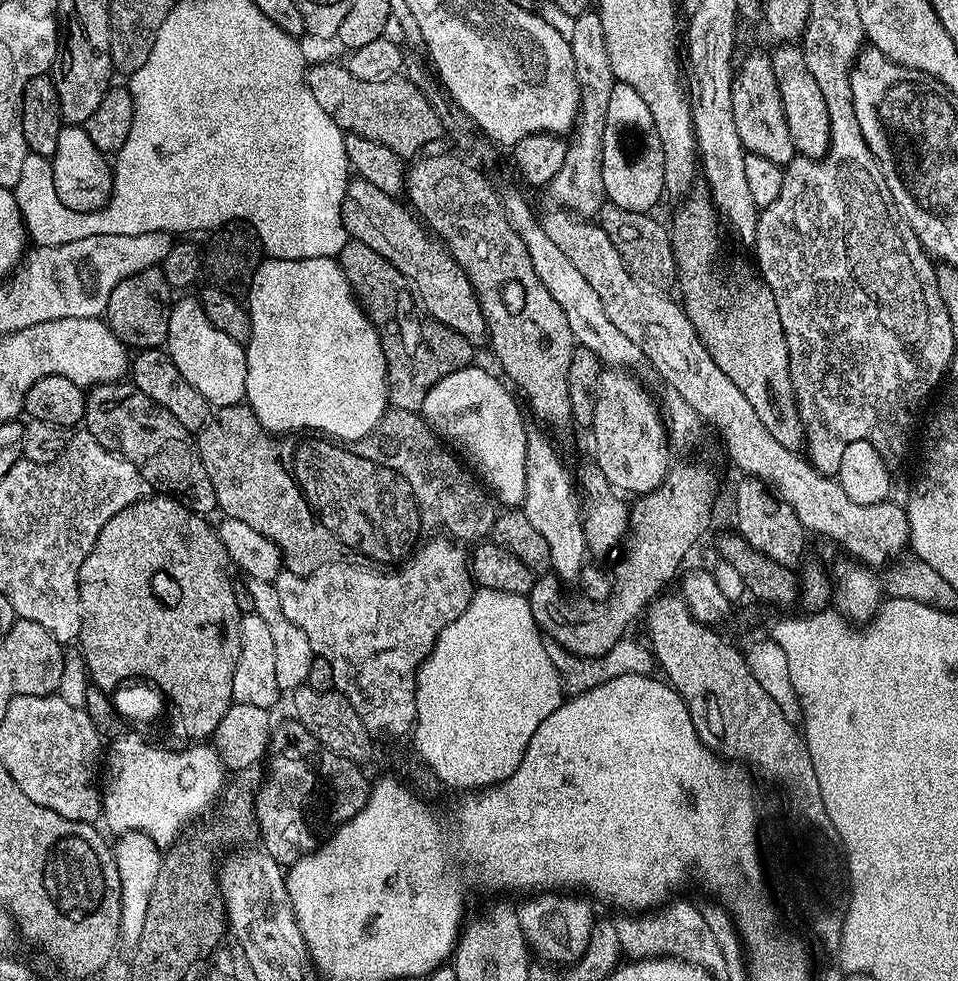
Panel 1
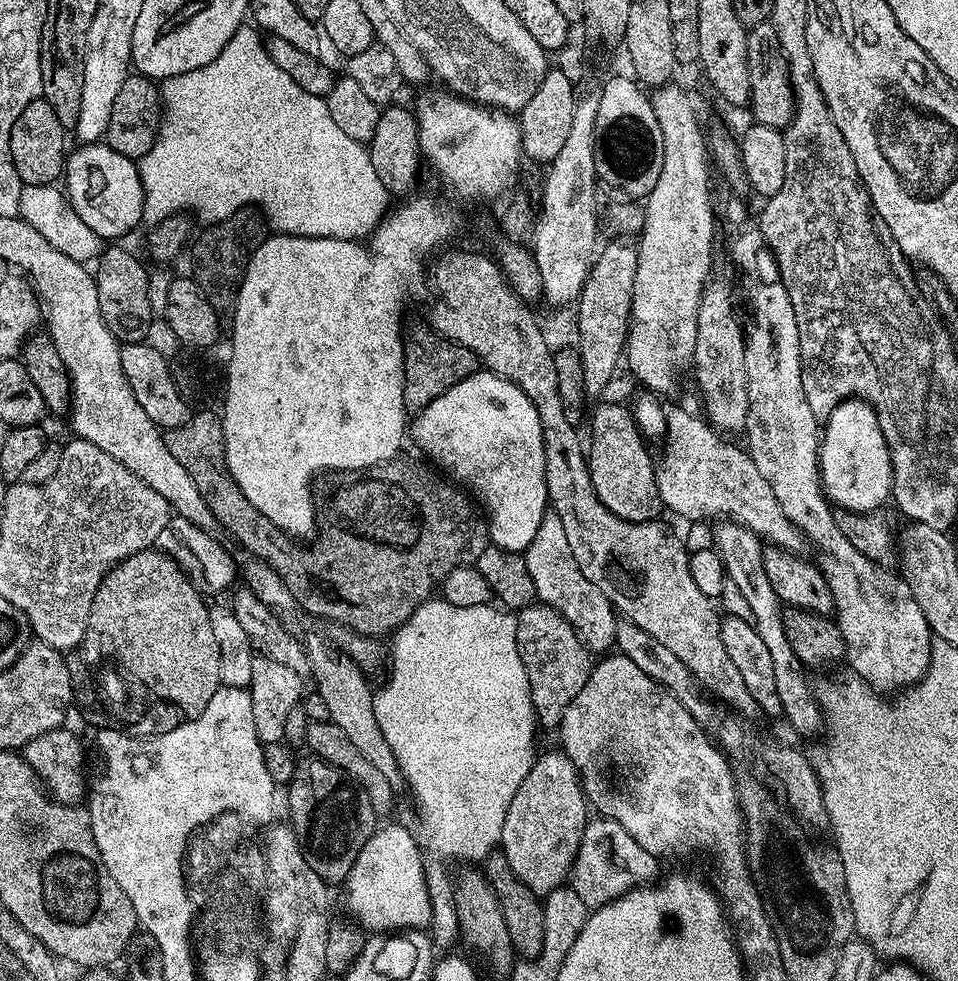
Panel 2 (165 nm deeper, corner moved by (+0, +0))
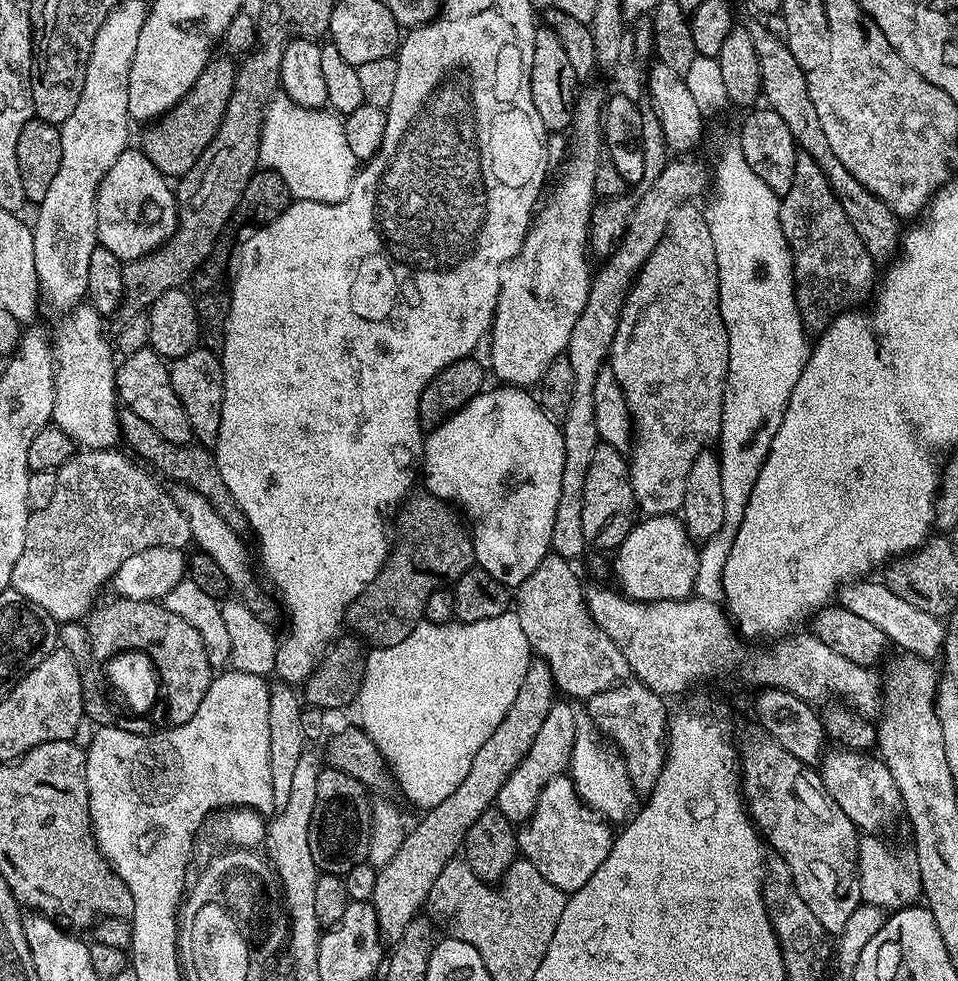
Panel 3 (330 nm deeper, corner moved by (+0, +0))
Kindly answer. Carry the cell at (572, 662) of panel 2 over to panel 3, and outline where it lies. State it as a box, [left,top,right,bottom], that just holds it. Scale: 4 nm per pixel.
[370,658,558,942]

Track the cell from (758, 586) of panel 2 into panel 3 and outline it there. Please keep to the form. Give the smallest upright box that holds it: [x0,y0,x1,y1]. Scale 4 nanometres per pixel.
[818,747,901,833]

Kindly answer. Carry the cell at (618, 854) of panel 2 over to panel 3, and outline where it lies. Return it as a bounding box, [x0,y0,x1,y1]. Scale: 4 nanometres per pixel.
[516,775,614,894]

